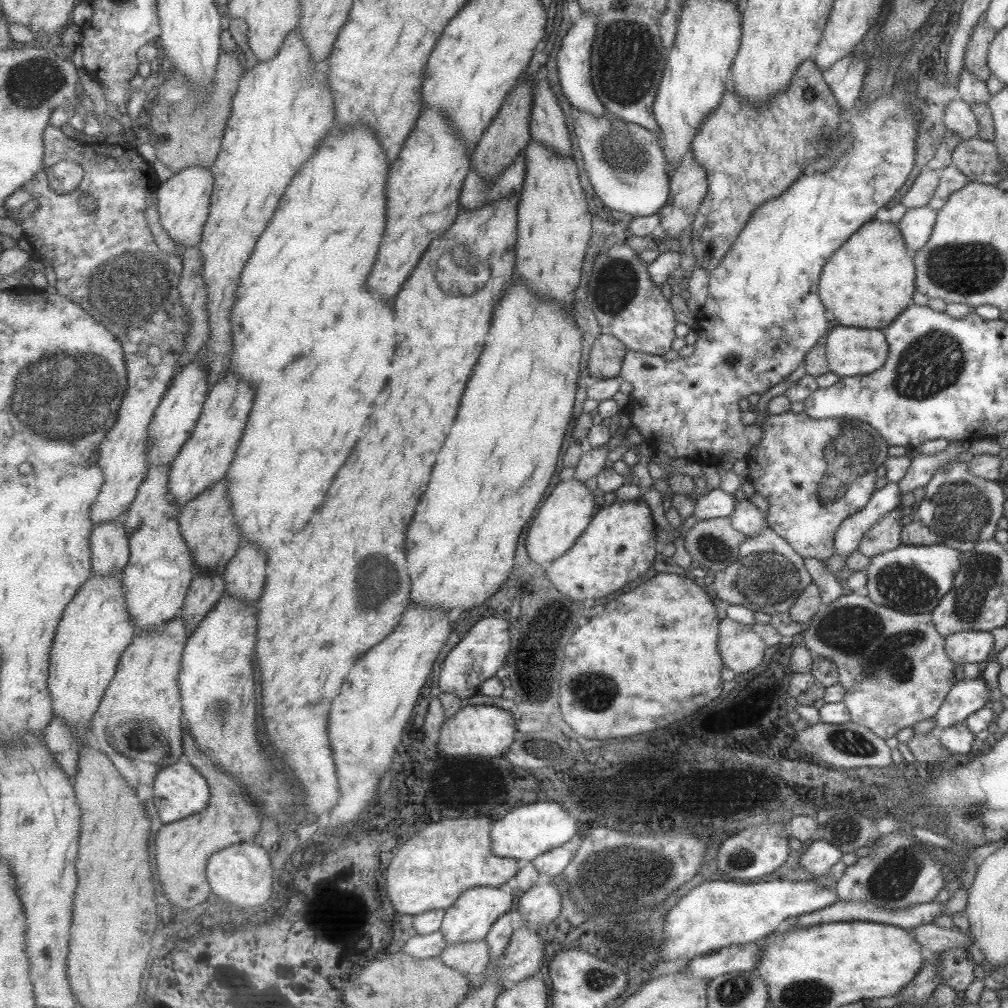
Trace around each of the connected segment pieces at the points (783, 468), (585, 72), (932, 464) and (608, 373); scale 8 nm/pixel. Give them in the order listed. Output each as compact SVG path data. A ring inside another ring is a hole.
M803 411L772 414L760 422L761 439L743 459L747 463L745 480L767 502L767 526L778 534L799 556L824 561L834 554L832 542L839 523L862 510L875 491L875 478L887 458L888 445L865 422L849 417L811 418Z
M582 11L581 18L571 26L563 38L563 43L558 51L558 63L560 66L560 83L569 102L580 109L580 112L602 116L606 109L602 101L594 91L594 84L591 83L591 49L594 42L594 34L597 32L599 19L595 15Z
M969 441L950 442L945 449L937 454L918 454L911 458L907 472L898 482L900 496L907 492L911 493L916 488L924 487L933 473L942 468L945 463L955 461L957 455L966 452L969 446Z
M600 333L591 345L590 373L592 378L596 380L618 377L626 353L626 345L618 338Z

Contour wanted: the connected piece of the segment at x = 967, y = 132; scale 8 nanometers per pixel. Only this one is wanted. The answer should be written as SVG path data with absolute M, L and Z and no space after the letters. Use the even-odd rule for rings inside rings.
M952 100L946 107L943 115L946 130L960 136L961 139L975 137L979 130L978 122L965 101Z

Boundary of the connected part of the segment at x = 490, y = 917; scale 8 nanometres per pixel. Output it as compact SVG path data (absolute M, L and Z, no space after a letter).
M479 886L466 890L454 906L447 909L443 928L441 932L445 934L445 939L449 945L459 945L462 943L484 940L490 934L491 928L499 918L509 914L513 906L513 896L504 892L499 887Z

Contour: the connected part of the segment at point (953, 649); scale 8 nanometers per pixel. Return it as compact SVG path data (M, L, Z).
M959 631L944 638L944 651L954 664L977 662L984 665L992 658L992 646L990 631Z

